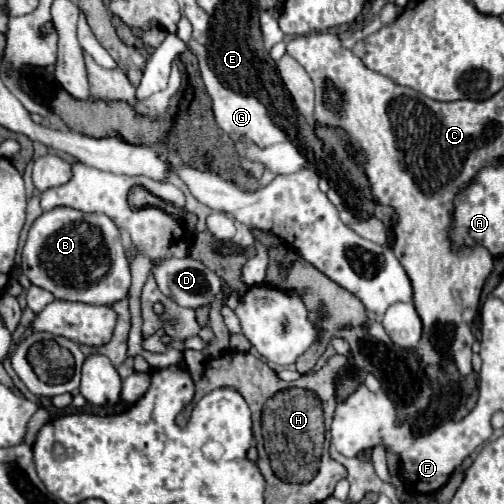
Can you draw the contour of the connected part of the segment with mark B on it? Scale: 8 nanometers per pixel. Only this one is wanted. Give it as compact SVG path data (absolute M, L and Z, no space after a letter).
M64 206L44 212L28 232L20 266L34 286L52 292L58 300L112 306L126 298L130 288L130 266L120 232L106 214L84 214Z

